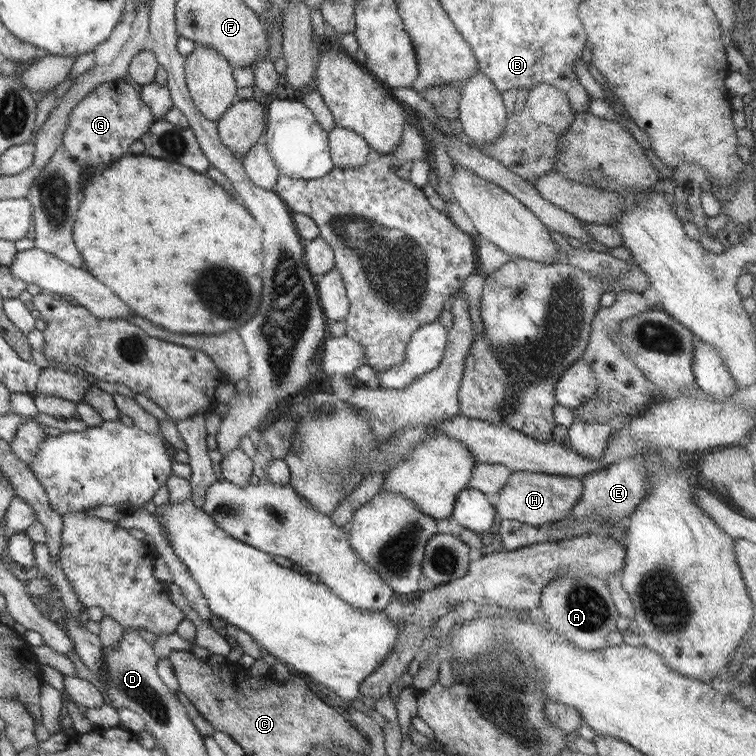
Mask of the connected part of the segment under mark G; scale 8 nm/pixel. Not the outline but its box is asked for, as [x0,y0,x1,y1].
[62,79,154,168]

